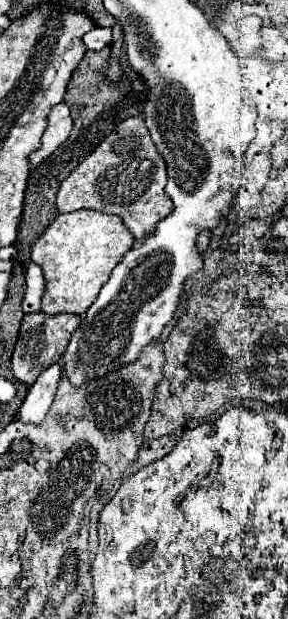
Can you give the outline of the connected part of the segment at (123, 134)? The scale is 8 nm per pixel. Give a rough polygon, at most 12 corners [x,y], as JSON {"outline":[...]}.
{"outline":[[127,117],[61,183],[57,211],[119,215],[137,241],[173,211],[165,161]]}

